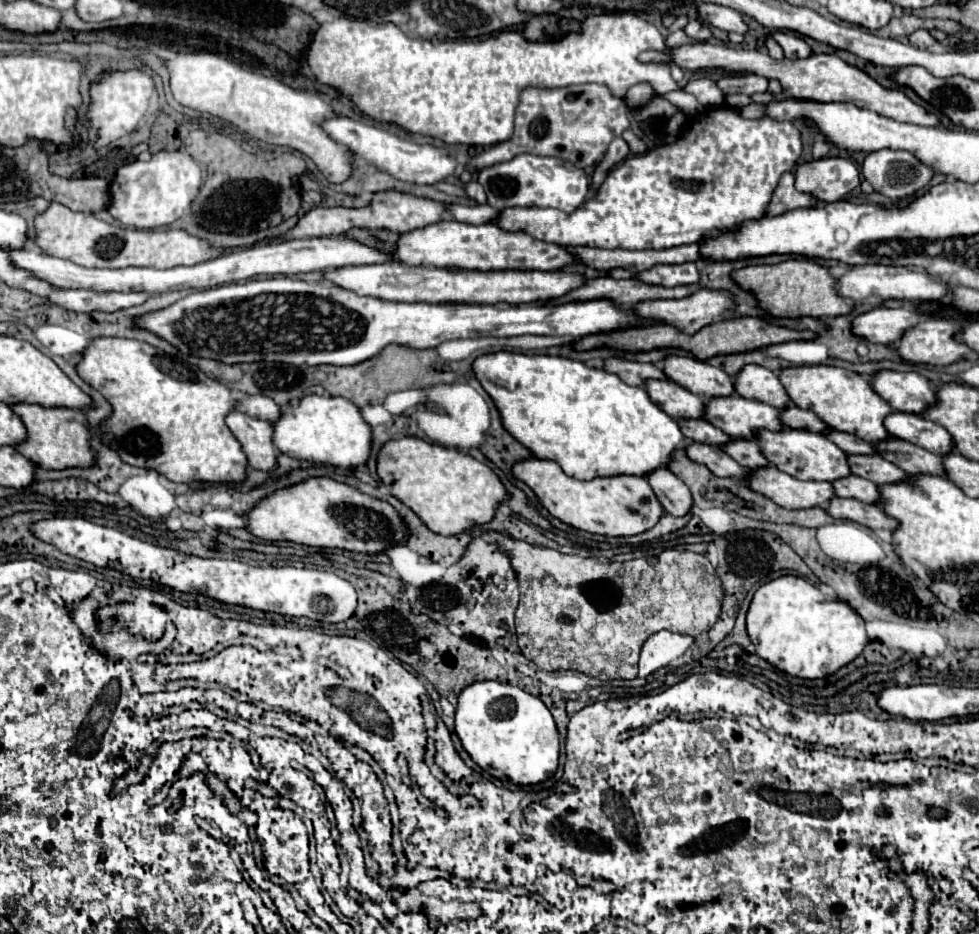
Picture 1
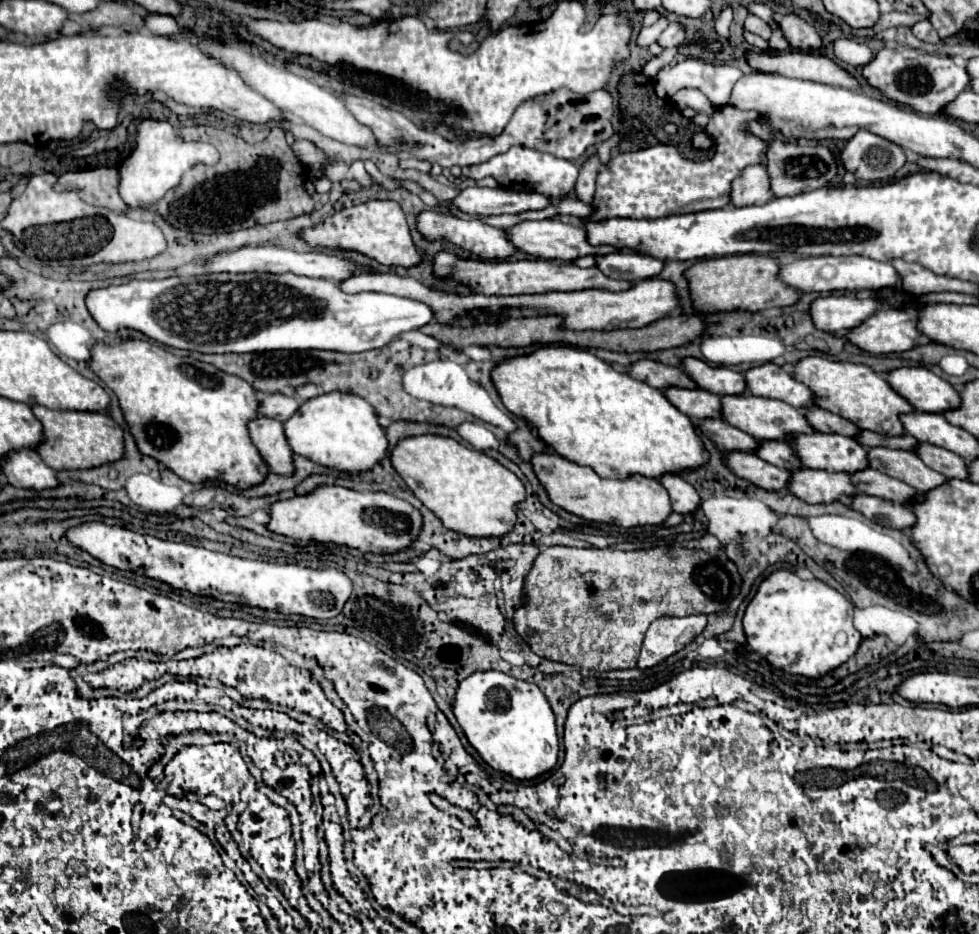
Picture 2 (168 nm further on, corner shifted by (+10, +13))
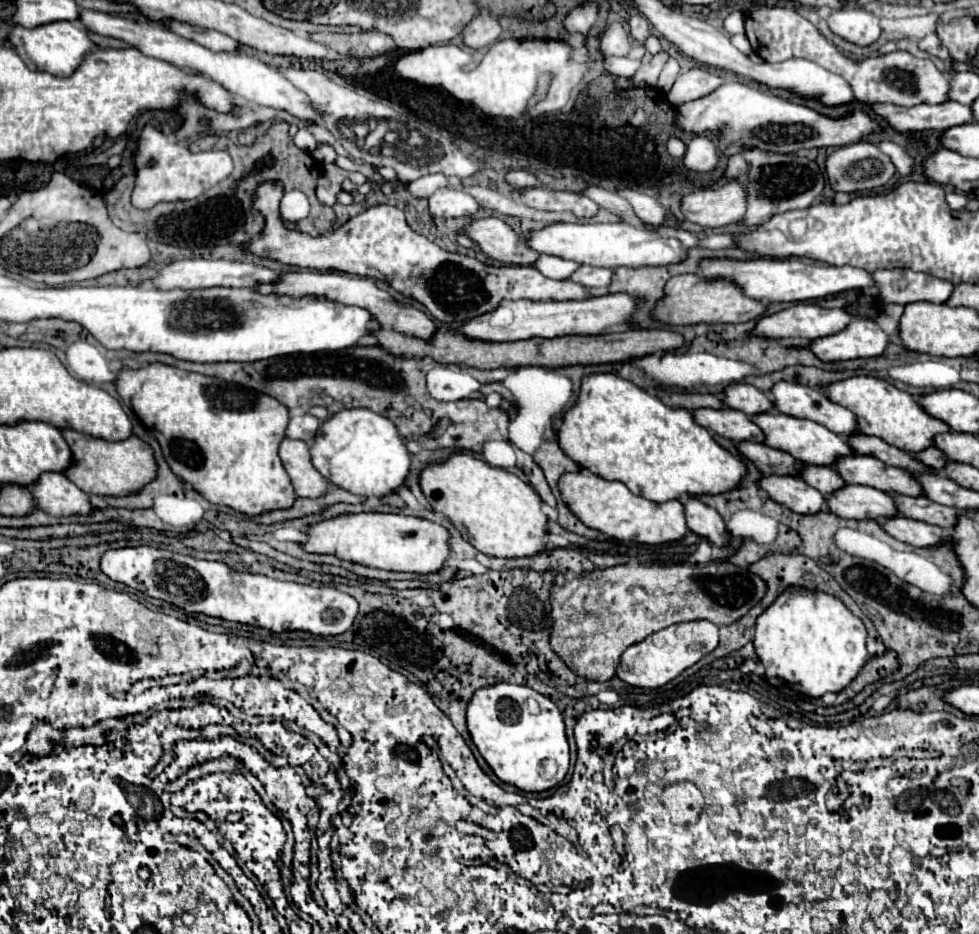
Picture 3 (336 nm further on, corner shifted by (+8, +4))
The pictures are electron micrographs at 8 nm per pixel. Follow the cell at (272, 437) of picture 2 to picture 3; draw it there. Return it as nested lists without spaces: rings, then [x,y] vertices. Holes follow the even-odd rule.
[[[284,438],[284,442],[280,444],[280,458],[294,482],[298,496],[320,498],[332,486],[332,482],[314,468],[310,458],[310,446],[306,442]]]

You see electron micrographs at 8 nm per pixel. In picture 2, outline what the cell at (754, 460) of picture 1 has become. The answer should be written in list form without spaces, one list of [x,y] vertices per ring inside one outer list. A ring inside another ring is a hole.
[[[764,441],[764,449],[756,453],[760,459],[782,467],[782,469],[798,469],[800,461],[794,457],[794,451],[784,441]]]

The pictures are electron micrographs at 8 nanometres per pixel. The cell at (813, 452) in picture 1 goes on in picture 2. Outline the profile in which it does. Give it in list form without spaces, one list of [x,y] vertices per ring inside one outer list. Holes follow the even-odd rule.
[[[804,433],[804,437],[788,437],[788,445],[796,449],[796,457],[804,461],[804,467],[824,469],[824,471],[844,471],[852,473],[866,469],[866,451],[852,437],[828,435],[828,433]]]

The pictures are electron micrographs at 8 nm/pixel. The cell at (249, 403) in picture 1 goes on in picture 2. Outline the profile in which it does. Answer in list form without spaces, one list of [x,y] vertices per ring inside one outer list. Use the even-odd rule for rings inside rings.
[[[272,393],[272,395],[262,395],[260,399],[260,415],[278,419],[278,421],[286,421],[292,413],[296,413],[300,407],[298,401],[294,401],[292,397],[280,395],[280,393]]]

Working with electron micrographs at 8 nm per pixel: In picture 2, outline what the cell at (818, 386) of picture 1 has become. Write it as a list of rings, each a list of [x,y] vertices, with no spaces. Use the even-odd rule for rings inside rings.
[[[812,355],[796,361],[792,377],[796,377],[796,381],[808,385],[808,389],[816,393],[818,407],[836,413],[852,421],[854,425],[860,425],[860,429],[870,429],[888,437],[896,437],[904,433],[904,427],[898,415],[912,411],[912,405],[904,397],[900,397],[896,391],[892,391],[886,379],[874,373],[870,367]]]

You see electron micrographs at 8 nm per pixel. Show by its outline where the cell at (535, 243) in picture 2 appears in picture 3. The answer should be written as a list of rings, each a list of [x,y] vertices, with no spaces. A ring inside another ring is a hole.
[[[500,218],[472,220],[466,228],[462,228],[462,234],[466,234],[488,258],[502,264],[528,266],[534,264],[538,258],[538,252],[530,250],[524,244],[522,234],[514,232]]]

